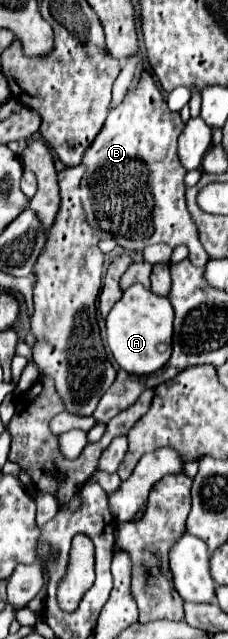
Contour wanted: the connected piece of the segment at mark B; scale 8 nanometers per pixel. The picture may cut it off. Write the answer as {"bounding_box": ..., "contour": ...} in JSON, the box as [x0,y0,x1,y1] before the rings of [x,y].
{"bounding_box":[32,71,208,415],"contour":[[[142,71],[136,83],[126,91],[120,105],[110,109],[100,133],[92,141],[90,149],[84,153],[84,161],[78,167],[64,169],[58,173],[60,183],[60,211],[44,251],[36,261],[38,283],[34,285],[34,317],[32,317],[32,335],[36,339],[32,347],[32,359],[36,361],[40,373],[50,375],[56,381],[58,395],[64,399],[66,411],[74,415],[92,415],[94,407],[100,401],[100,395],[106,393],[110,383],[116,379],[116,369],[108,361],[106,349],[100,339],[100,327],[96,319],[96,299],[102,287],[102,263],[104,255],[98,249],[98,241],[114,239],[126,251],[142,251],[148,245],[166,243],[170,247],[186,245],[190,251],[190,261],[196,267],[204,267],[208,255],[196,233],[196,223],[186,207],[186,169],[178,159],[178,137],[184,129],[180,113],[172,113],[156,87],[150,73]]]}

